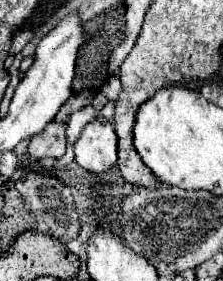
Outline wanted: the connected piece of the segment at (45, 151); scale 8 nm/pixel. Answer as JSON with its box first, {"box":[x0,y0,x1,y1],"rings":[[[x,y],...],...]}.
{"box":[17,123,67,167],"rings":[[[51,123],[49,127],[45,127],[43,133],[35,135],[29,143],[29,151],[27,151],[27,159],[21,161],[17,167],[23,165],[31,165],[43,157],[51,157],[51,159],[61,159],[65,155],[65,129],[67,123]]]}

